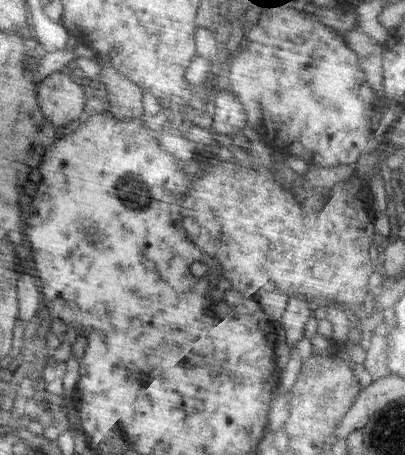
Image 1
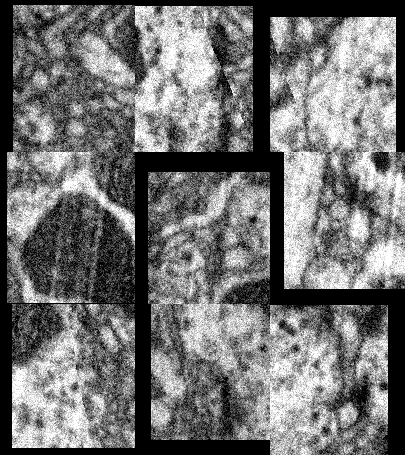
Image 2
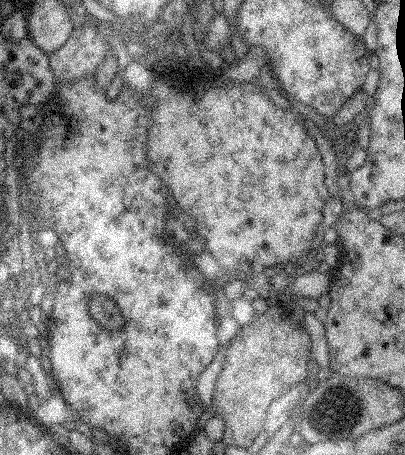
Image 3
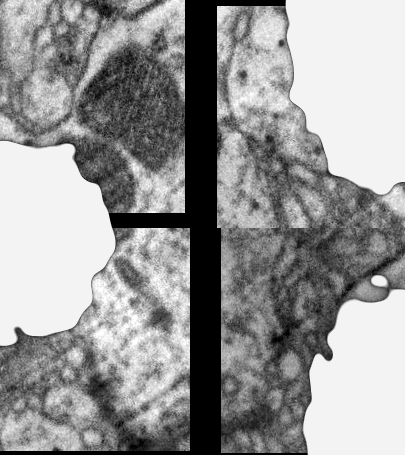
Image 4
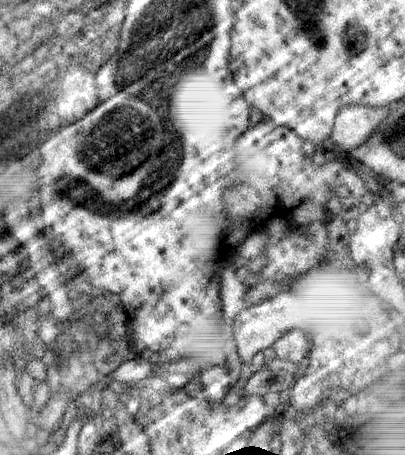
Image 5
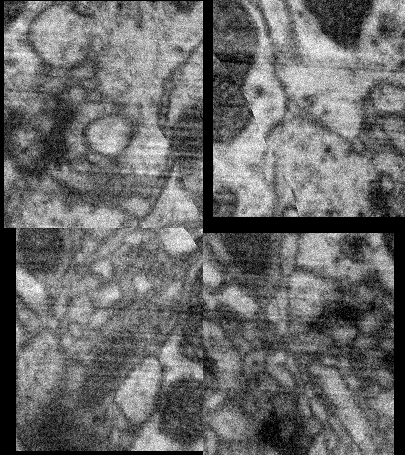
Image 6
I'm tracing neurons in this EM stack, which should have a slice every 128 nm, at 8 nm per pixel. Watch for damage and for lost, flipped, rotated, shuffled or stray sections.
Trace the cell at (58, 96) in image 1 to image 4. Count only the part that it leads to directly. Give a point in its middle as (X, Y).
(45, 98)

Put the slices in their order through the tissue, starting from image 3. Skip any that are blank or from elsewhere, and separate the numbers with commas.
3, 1, 2, 4, 5, 6

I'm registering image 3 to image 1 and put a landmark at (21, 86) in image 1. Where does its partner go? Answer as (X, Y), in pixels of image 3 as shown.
(10, 16)

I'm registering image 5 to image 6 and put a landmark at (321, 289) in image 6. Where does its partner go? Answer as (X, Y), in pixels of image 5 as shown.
(77, 229)

